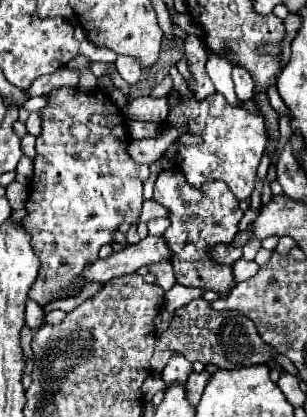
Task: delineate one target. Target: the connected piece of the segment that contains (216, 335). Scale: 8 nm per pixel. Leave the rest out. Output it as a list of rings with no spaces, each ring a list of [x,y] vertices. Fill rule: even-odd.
[[[194,299],[186,307],[178,309],[166,331],[156,333],[156,349],[152,355],[154,373],[162,373],[164,365],[174,353],[184,355],[190,363],[200,361],[204,365],[214,363],[218,369],[240,369],[244,365],[258,365],[268,361],[268,353],[274,357],[276,351],[262,341],[252,321],[236,311],[214,311],[206,307],[208,301]]]

